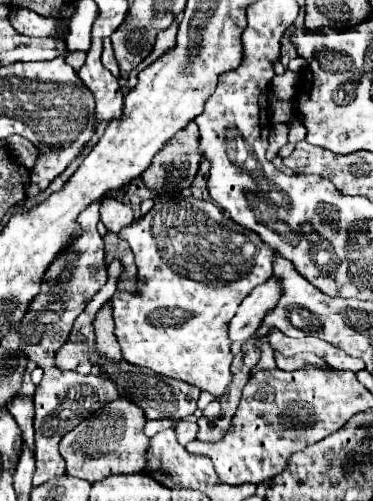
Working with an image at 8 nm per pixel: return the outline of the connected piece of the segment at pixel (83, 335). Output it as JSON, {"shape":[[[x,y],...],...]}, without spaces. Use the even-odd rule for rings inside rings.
{"shape":[[[114,259],[114,263],[108,265],[108,281],[106,285],[98,291],[98,295],[92,297],[92,301],[86,305],[82,315],[74,321],[72,333],[64,347],[58,349],[56,353],[56,367],[62,371],[74,371],[82,359],[90,359],[92,363],[98,363],[98,351],[94,351],[94,313],[102,303],[106,303],[118,285],[118,275],[122,273],[122,263],[120,259]]]}

